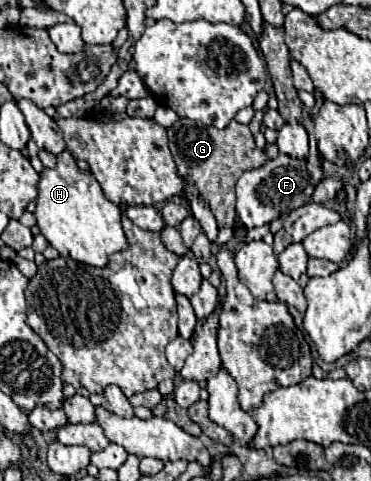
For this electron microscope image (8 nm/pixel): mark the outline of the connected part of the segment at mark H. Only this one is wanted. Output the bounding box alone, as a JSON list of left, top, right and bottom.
[35,151,127,267]

